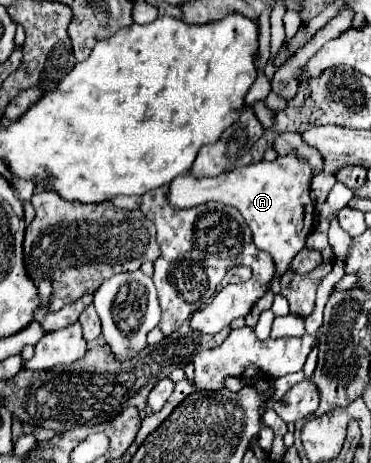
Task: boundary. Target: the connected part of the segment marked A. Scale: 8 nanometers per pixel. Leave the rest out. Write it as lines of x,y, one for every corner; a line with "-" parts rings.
296,155
278,157
276,161
258,161
246,167
224,171
216,177
194,177
192,173
178,175
170,183
170,205
186,209
206,201
218,201
236,207
252,229
258,249
272,255
276,273
270,283
274,295
280,293
280,279
288,271
294,255
306,245
306,239
314,227
314,203
310,197
312,167
308,161

